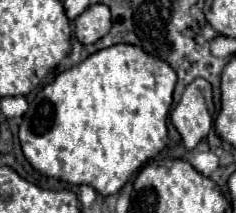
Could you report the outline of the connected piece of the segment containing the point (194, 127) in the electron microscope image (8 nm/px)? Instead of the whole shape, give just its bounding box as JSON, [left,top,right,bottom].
[171,78,213,150]

